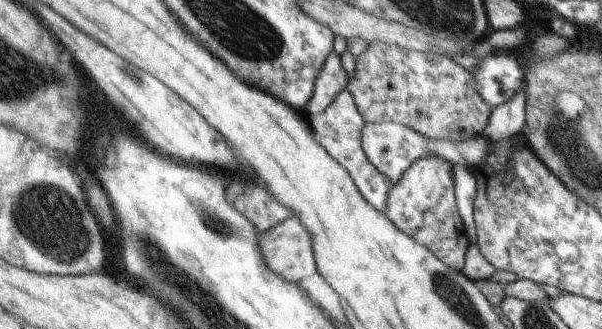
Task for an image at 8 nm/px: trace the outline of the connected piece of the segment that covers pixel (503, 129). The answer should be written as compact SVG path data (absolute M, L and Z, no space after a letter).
M520 89L509 101L496 105L489 114L482 136L492 141L515 137L525 126L525 90Z

